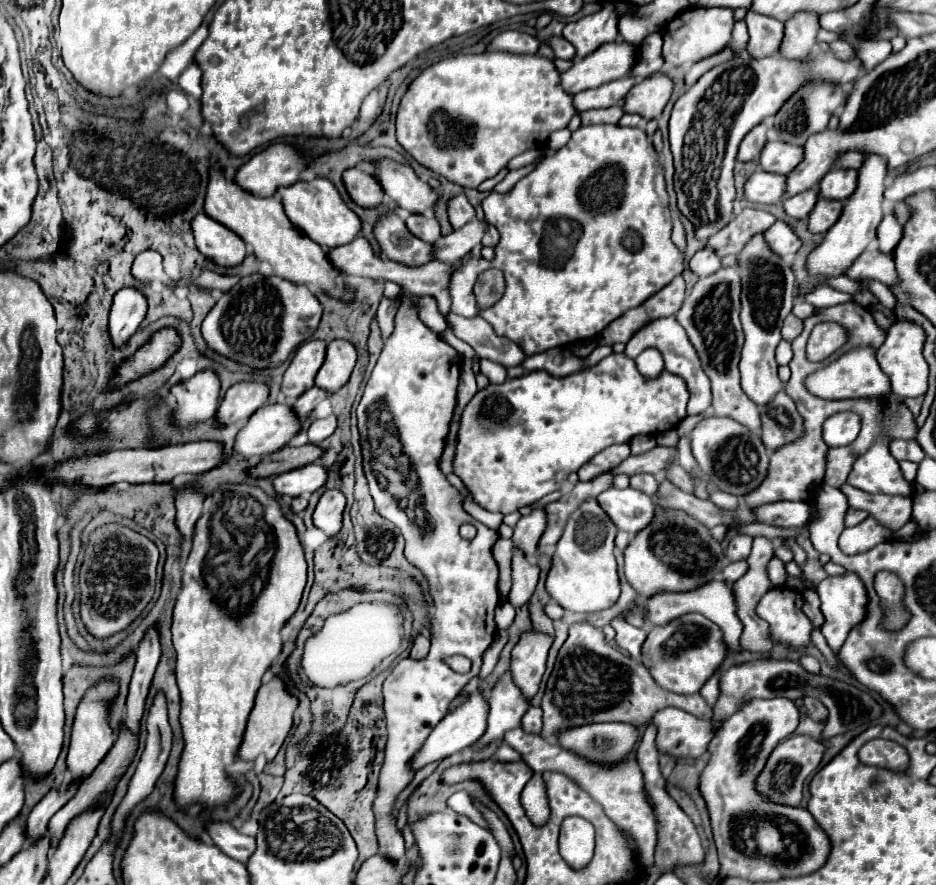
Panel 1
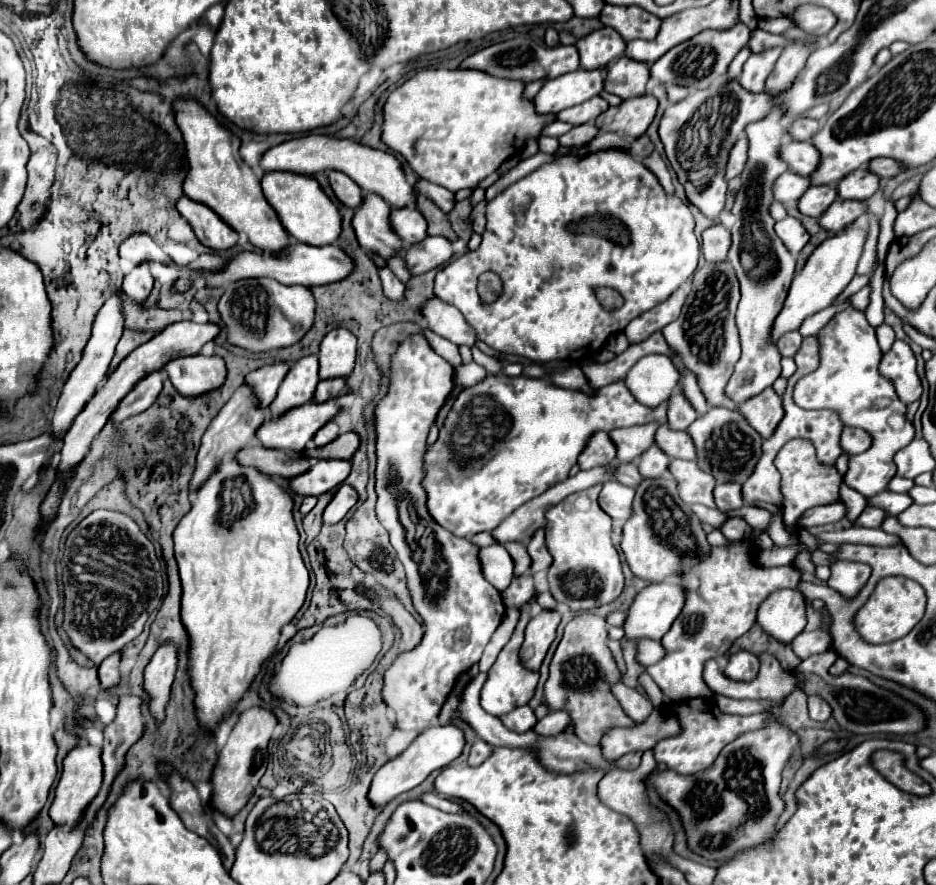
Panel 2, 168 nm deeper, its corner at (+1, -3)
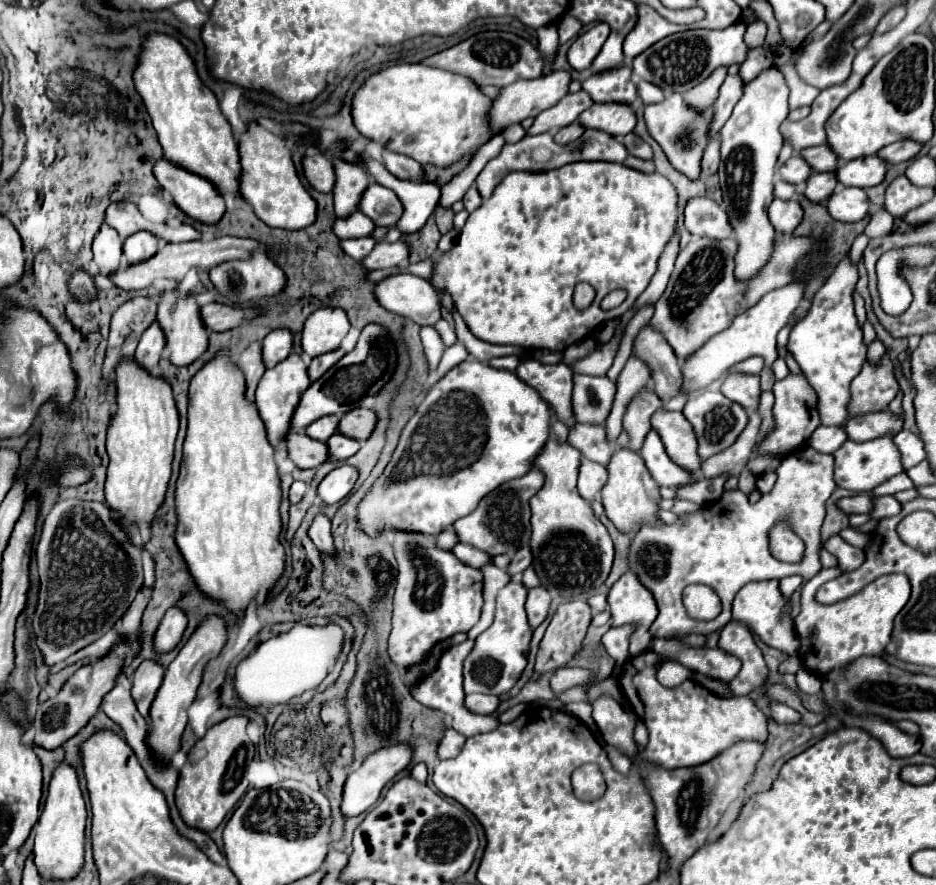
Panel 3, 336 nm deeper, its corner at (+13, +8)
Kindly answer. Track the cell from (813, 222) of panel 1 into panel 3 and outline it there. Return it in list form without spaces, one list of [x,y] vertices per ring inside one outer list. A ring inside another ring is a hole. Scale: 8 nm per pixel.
[[[837,186],[835,192],[827,198],[825,208],[833,220],[857,222],[869,212],[869,200],[863,188]]]

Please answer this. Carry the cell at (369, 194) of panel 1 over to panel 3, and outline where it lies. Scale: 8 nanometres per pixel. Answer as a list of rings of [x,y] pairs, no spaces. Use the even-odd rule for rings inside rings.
[[[311,152],[309,156],[303,158],[303,168],[305,168],[305,176],[309,180],[309,184],[319,190],[319,192],[331,192],[335,186],[335,168],[333,162],[319,154],[319,152]]]

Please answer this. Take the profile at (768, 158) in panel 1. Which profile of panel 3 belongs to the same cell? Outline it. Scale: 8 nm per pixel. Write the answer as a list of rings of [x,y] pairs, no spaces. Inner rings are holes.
[[[827,146],[803,148],[803,152],[799,152],[799,154],[803,156],[803,160],[807,160],[811,164],[813,172],[829,172],[829,170],[837,168],[837,156]]]

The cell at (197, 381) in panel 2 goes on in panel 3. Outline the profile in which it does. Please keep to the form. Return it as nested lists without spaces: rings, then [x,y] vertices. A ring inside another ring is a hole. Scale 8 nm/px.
[[[165,290],[161,294],[161,304],[157,312],[157,322],[163,328],[163,334],[167,336],[167,350],[169,350],[169,360],[173,366],[187,366],[193,364],[197,358],[201,358],[207,352],[209,346],[209,334],[201,322],[199,316],[199,306],[193,296],[185,298],[175,298],[173,290]]]

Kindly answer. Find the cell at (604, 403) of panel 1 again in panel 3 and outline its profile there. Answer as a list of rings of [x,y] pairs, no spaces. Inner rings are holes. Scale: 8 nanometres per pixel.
[[[473,358],[461,362],[435,382],[413,418],[403,428],[399,446],[393,452],[383,476],[359,504],[363,530],[373,536],[381,526],[389,526],[437,536],[453,526],[455,520],[471,514],[487,492],[493,492],[507,480],[515,480],[531,472],[535,468],[535,458],[551,436],[551,422],[553,412],[547,400],[539,398],[535,388],[523,384],[515,372],[497,370]]]

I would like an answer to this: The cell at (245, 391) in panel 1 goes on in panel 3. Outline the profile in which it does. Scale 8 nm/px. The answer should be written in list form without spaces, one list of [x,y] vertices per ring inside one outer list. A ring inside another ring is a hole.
[[[289,330],[269,332],[269,336],[261,342],[263,344],[263,364],[267,364],[267,368],[273,368],[281,360],[285,360],[291,350],[291,342],[293,342],[293,336]]]

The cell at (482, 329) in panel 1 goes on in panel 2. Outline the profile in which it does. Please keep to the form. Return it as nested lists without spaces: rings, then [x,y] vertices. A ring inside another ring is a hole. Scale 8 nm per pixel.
[[[431,297],[423,303],[421,311],[423,311],[421,315],[427,321],[427,327],[433,333],[453,341],[455,345],[467,345],[467,347],[475,345],[475,331],[471,331],[469,323],[463,319],[457,307],[441,301],[439,297]]]

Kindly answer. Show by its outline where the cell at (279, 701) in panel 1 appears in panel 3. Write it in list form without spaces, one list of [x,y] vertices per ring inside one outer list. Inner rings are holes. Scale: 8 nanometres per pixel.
[[[231,716],[219,724],[213,724],[207,734],[193,746],[185,766],[179,770],[179,784],[175,790],[175,802],[181,818],[195,828],[205,832],[215,830],[225,814],[239,802],[247,790],[245,768],[255,756],[255,746],[249,742],[245,728],[249,724],[247,716]]]

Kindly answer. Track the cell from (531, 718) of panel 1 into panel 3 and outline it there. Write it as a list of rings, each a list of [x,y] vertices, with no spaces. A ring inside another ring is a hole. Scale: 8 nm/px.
[[[469,694],[465,698],[465,706],[477,714],[493,714],[497,712],[499,704],[501,704],[499,696],[491,696],[491,694]]]

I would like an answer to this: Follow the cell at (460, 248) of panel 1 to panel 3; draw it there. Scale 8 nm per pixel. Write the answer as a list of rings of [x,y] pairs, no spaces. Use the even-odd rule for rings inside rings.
[[[397,240],[395,244],[389,242],[377,242],[373,252],[361,262],[369,270],[383,270],[383,268],[395,268],[403,266],[411,254],[411,246],[403,240]]]

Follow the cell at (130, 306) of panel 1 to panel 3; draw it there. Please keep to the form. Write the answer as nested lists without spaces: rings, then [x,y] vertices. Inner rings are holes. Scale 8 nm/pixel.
[[[137,232],[129,236],[123,244],[123,260],[125,264],[139,264],[139,260],[147,260],[147,256],[155,256],[159,238],[149,232]]]

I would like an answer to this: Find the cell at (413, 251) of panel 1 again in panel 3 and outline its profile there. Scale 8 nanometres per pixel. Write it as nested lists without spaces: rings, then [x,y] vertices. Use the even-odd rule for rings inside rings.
[[[343,160],[335,162],[335,174],[337,174],[337,182],[333,188],[335,214],[339,218],[345,218],[359,210],[359,196],[363,196],[365,188],[369,186],[369,180],[367,172],[361,166]]]

